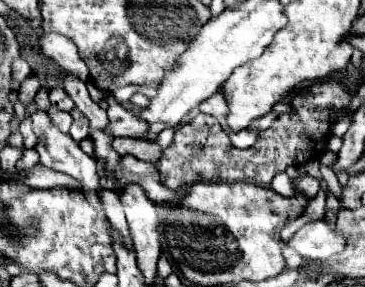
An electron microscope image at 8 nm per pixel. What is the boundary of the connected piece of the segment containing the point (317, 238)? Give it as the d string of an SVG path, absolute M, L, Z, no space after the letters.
M326 219L310 221L290 239L290 247L294 247L304 259L330 259L344 251L346 237L342 231L332 227Z

